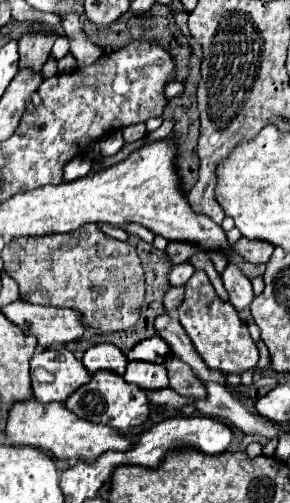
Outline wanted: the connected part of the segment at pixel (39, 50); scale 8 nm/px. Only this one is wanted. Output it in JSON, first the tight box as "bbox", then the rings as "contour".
{"bbox":[18,32,56,72],"contour":[[[38,32],[38,34],[22,34],[18,40],[18,54],[20,54],[20,70],[22,68],[34,68],[34,72],[40,72],[44,62],[48,60],[50,48],[54,44],[56,36],[48,32]]]}

